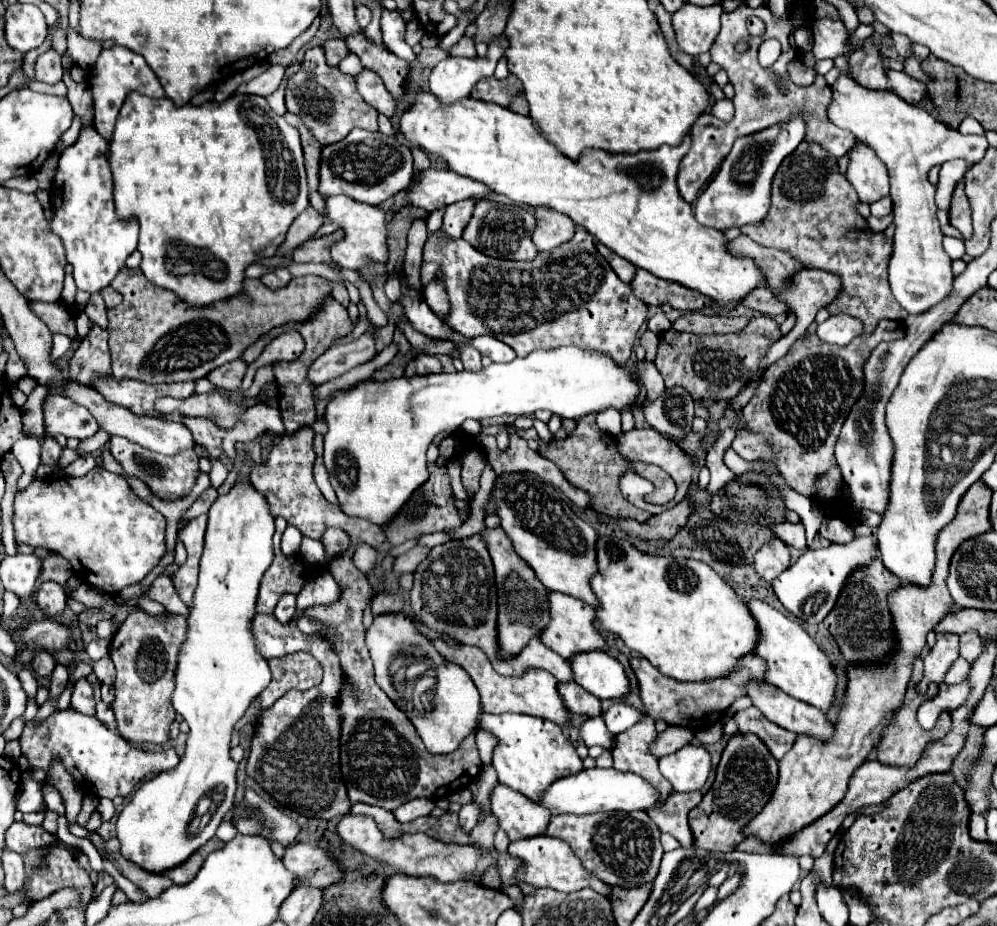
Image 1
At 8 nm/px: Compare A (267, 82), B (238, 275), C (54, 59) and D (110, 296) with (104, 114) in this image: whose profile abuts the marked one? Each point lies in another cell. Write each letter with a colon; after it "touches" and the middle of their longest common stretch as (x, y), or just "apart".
A: apart
B: touches (124, 102)
C: apart
D: apart

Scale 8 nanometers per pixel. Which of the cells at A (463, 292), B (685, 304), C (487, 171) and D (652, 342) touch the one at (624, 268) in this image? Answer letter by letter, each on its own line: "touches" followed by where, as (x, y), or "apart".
A: touches (610, 265)
B: touches (633, 277)
C: touches (617, 254)
D: apart

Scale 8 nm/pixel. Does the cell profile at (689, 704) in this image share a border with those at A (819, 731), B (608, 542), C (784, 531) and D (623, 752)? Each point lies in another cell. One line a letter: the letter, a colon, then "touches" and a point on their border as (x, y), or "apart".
A: touches (753, 681)
B: touches (688, 680)
C: apart
D: touches (651, 717)

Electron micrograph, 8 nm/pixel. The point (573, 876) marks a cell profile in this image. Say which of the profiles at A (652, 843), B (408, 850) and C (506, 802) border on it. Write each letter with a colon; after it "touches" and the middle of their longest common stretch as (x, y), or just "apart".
A: touches (580, 859)
B: touches (519, 870)
C: touches (528, 836)

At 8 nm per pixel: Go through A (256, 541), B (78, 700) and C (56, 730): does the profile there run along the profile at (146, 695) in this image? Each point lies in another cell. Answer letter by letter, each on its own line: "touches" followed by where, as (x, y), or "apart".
A: touches (176, 668)
B: apart
C: touches (127, 740)

